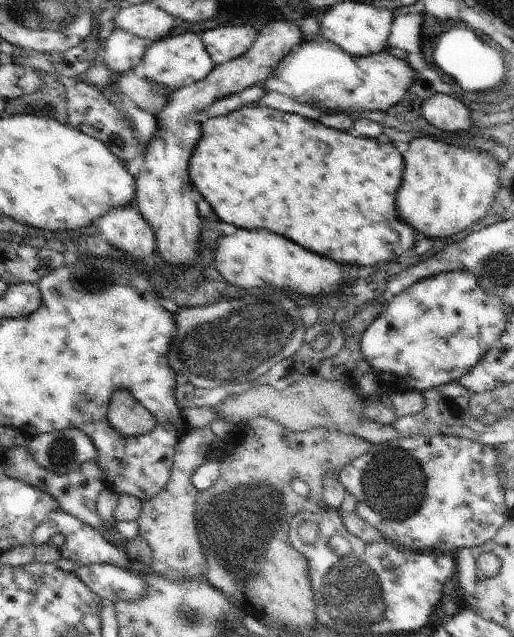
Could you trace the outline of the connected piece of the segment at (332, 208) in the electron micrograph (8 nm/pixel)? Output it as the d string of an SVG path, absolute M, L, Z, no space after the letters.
M243 106L241 109L224 116L224 118L212 117L200 125L201 137L194 147L192 158L189 160L189 177L193 186L196 186L202 198L206 199L212 210L218 214L221 222L234 224L238 229L264 229L268 232L276 232L300 246L308 246L308 250L316 252L329 259L342 264L356 266L374 266L380 261L390 260L402 252L411 251L416 242L416 230L408 224L396 220L396 190L402 184L404 172L404 160L400 152L392 144L380 144L376 140L368 140L366 137L356 138L350 132L338 132L332 128L326 128L320 122L302 118L298 114L284 114L280 110L272 108L258 108L256 106Z

